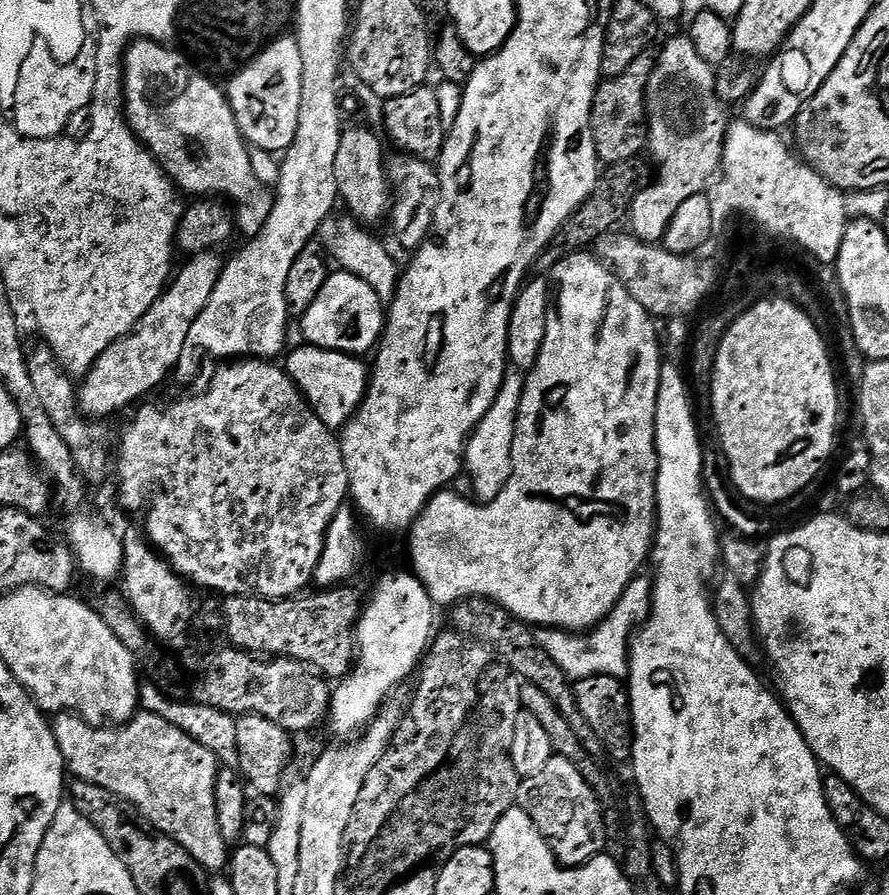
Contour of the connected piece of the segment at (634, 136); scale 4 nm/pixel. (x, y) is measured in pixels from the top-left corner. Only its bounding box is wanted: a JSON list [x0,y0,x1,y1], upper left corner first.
[592,51,656,166]

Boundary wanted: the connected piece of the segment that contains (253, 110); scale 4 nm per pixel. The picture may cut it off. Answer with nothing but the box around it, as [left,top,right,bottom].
[226,38,302,154]

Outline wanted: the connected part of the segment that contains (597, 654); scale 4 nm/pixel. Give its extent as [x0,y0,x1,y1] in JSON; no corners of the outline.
[535,572,652,681]

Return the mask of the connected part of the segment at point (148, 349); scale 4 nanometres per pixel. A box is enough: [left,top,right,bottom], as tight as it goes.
[78,251,226,418]

